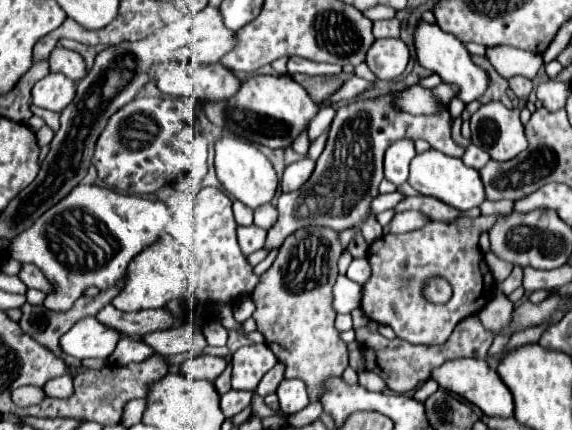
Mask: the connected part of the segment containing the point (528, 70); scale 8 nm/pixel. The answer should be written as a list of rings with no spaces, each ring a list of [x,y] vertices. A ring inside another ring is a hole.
[[[491,46],[487,48],[487,58],[503,78],[511,78],[515,74],[533,78],[543,66],[539,54],[519,50],[513,46]]]

